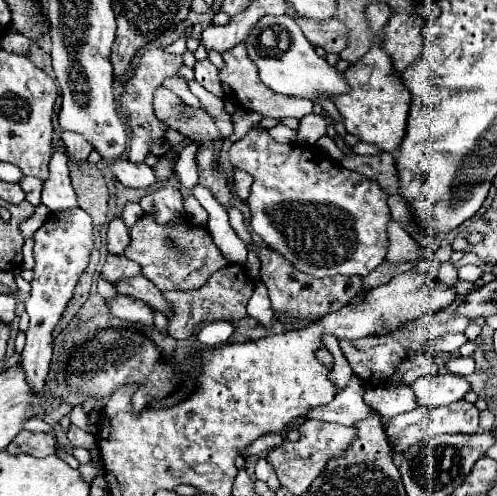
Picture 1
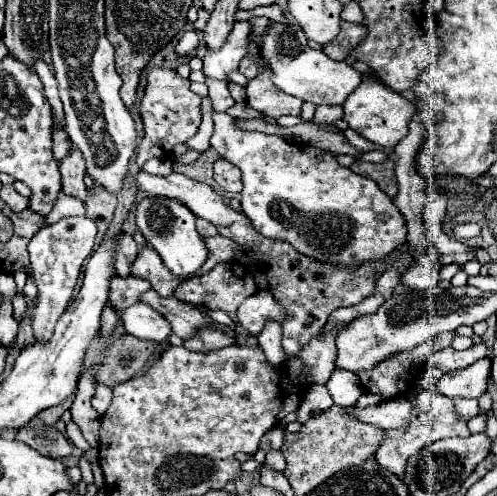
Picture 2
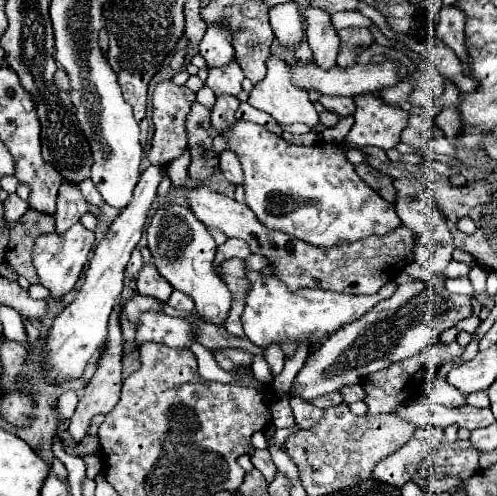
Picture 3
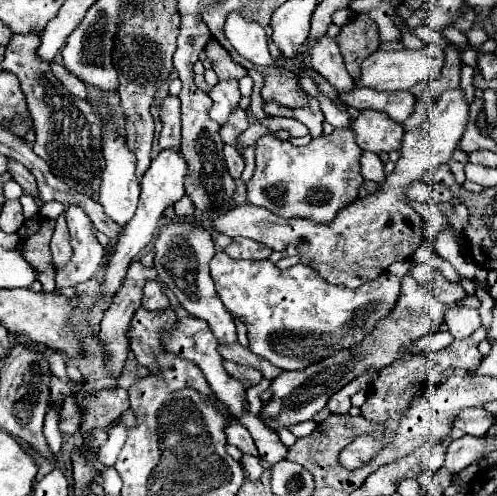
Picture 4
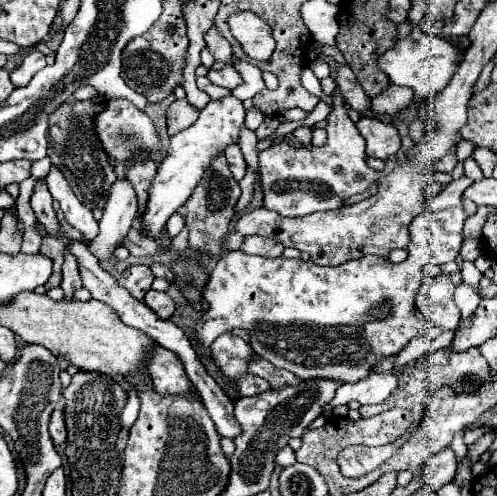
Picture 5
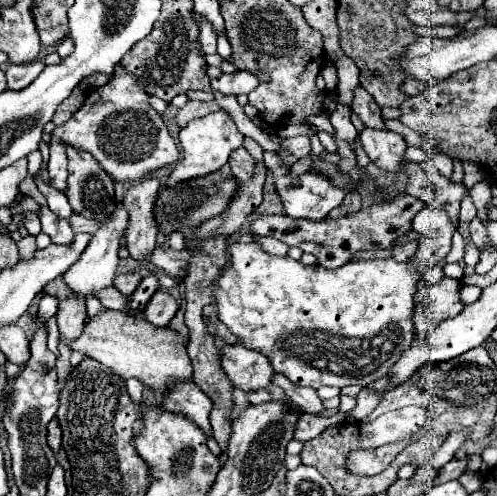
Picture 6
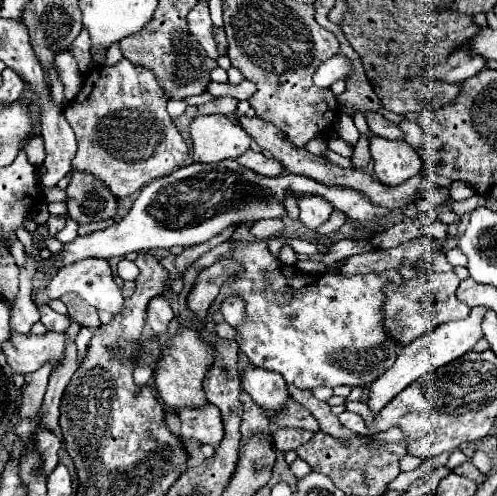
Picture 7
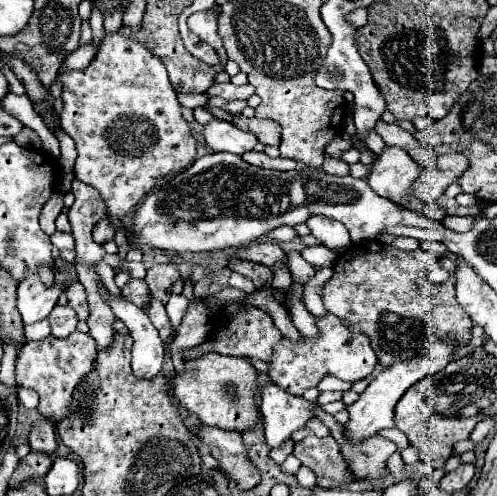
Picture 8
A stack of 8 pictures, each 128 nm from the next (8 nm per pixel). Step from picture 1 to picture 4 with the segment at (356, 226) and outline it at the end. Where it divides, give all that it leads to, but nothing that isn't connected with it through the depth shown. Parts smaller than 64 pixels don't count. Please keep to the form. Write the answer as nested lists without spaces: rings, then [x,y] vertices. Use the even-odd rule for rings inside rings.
[[[348,128],[314,138],[306,146],[294,146],[288,140],[264,134],[254,142],[254,148],[256,170],[248,182],[250,204],[282,218],[308,218],[316,224],[328,224],[344,206],[358,200],[362,150],[354,144]]]

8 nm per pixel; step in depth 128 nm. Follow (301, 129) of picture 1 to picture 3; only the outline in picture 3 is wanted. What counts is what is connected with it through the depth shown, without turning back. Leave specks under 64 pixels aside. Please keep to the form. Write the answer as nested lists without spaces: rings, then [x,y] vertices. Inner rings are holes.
[[[322,96],[319,102],[324,106],[324,110],[334,112],[338,116],[350,116],[354,112],[354,98],[344,98],[344,96]]]

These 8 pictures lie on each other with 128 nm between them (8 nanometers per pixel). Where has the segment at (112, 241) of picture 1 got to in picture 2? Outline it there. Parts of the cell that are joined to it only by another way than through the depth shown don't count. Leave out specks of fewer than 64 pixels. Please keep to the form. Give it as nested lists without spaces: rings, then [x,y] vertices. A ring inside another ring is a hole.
[[[122,232],[118,238],[120,238],[120,240],[118,240],[120,244],[118,244],[118,248],[116,248],[116,264],[114,264],[114,268],[116,268],[116,274],[118,274],[118,276],[128,276],[128,274],[130,274],[132,260],[134,260],[136,254],[138,254],[138,244],[136,244],[134,238],[132,238],[130,234],[126,234],[126,232]]]

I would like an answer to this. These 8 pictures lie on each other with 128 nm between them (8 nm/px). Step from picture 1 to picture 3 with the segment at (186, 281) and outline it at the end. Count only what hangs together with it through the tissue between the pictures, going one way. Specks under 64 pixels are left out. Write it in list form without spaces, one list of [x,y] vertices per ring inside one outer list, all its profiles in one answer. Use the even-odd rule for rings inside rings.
[[[228,238],[222,246],[218,246],[216,248],[216,260],[214,260],[214,264],[220,264],[220,262],[224,262],[224,260],[228,260],[228,258],[246,258],[246,256],[250,256],[250,248],[248,248],[248,244],[244,244],[244,240],[240,240],[240,238]],[[144,264],[140,274],[138,274],[138,292],[140,294],[150,294],[154,298],[158,298],[160,302],[168,302],[170,294],[172,294],[172,284],[168,284],[168,280],[164,280],[164,276],[160,276],[160,272],[156,270],[154,264]]]

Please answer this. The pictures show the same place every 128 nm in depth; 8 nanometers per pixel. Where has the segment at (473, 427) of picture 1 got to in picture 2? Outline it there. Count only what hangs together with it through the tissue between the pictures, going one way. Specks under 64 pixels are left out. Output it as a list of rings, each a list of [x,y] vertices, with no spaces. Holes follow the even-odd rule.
[[[428,388],[426,392],[418,394],[414,398],[414,412],[412,412],[412,418],[400,426],[400,428],[394,428],[394,430],[388,430],[378,452],[376,452],[376,460],[382,468],[390,470],[390,472],[396,472],[396,476],[402,476],[404,474],[404,464],[406,460],[420,452],[420,448],[424,448],[426,444],[432,444],[436,440],[442,440],[446,438],[448,434],[450,436],[470,436],[470,430],[466,426],[466,420],[462,420],[454,408],[454,402],[448,400],[446,396],[436,396],[436,392],[432,392],[432,388]]]

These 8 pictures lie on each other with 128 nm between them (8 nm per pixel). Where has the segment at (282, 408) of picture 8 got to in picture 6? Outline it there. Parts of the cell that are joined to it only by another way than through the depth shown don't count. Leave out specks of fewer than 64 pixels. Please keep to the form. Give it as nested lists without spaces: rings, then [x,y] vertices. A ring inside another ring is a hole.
[[[242,344],[224,346],[220,350],[220,366],[226,372],[228,380],[244,392],[268,386],[274,374],[264,354],[254,352]]]

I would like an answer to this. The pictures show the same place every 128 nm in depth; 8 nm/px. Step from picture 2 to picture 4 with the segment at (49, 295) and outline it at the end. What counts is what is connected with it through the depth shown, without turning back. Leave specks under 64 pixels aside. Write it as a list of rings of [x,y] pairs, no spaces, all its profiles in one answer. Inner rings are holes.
[[[68,206],[68,228],[70,228],[70,246],[72,258],[64,266],[56,266],[56,288],[76,286],[90,280],[102,264],[104,248],[96,240],[90,218],[78,206]]]

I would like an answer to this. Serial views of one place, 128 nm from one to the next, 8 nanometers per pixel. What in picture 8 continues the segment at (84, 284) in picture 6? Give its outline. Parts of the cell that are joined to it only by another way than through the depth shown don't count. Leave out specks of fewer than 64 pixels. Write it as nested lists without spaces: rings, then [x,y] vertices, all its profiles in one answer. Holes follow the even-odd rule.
[[[36,274],[24,276],[18,286],[18,310],[22,314],[24,324],[32,324],[36,320],[44,320],[52,308],[56,306],[60,294],[72,284],[72,280],[54,282],[50,288],[40,282]],[[100,284],[100,294],[104,302],[112,308],[114,316],[126,324],[134,338],[132,346],[132,370],[136,378],[154,378],[164,364],[164,344],[148,320],[148,314],[124,300],[122,296],[112,296],[104,284]]]

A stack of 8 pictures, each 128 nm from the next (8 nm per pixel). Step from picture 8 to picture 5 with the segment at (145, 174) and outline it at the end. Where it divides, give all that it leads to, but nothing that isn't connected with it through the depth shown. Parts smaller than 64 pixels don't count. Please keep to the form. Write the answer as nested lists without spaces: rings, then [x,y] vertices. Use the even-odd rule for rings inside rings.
[[[128,100],[106,102],[106,108],[96,116],[96,132],[98,132],[100,142],[104,144],[104,150],[108,152],[108,156],[118,162],[132,160],[136,156],[136,150],[158,152],[158,148],[160,148],[158,134],[156,134],[152,120]]]

